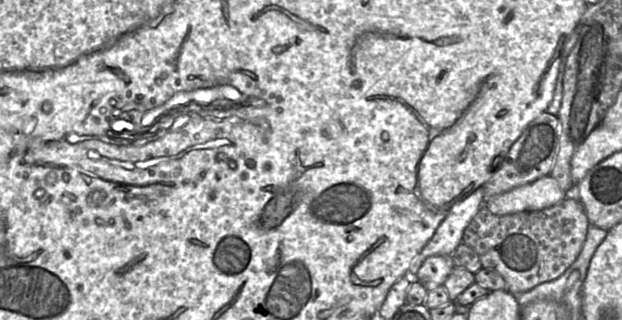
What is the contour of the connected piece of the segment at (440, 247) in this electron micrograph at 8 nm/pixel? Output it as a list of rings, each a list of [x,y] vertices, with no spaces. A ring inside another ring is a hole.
[[[481,186],[450,208],[433,237],[412,260],[408,271],[412,279],[415,279],[418,269],[426,258],[433,255],[451,256],[453,254],[462,243],[465,228],[484,205],[483,195],[484,189]]]

